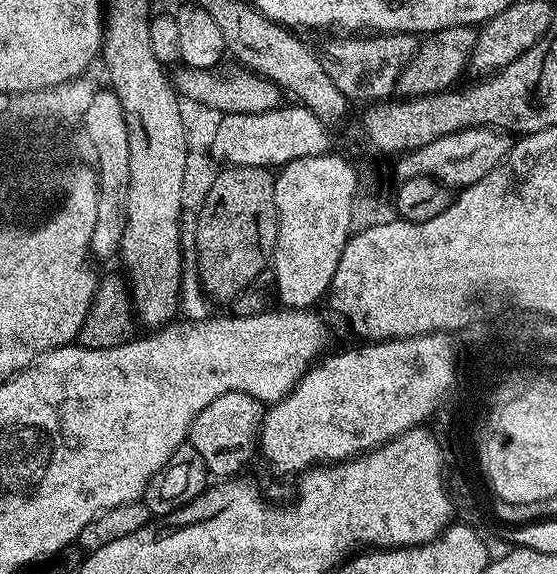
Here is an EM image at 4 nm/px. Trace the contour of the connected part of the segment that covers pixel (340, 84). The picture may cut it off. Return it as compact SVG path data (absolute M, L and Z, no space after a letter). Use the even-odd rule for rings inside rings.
M381 33L379 35L348 35L336 41L322 60L334 87L349 102L379 103L397 92L404 68L414 59L420 41L414 33Z

